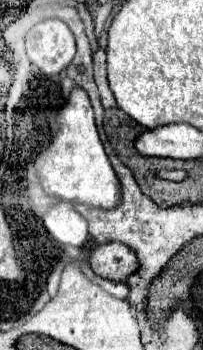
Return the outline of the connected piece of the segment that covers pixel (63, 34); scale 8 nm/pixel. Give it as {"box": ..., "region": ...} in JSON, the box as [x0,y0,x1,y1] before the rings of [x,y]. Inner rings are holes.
{"box":[26,19,76,77],"region":[[[48,19],[32,27],[26,35],[26,51],[30,61],[48,77],[68,67],[76,53],[70,27],[60,19]]]}

